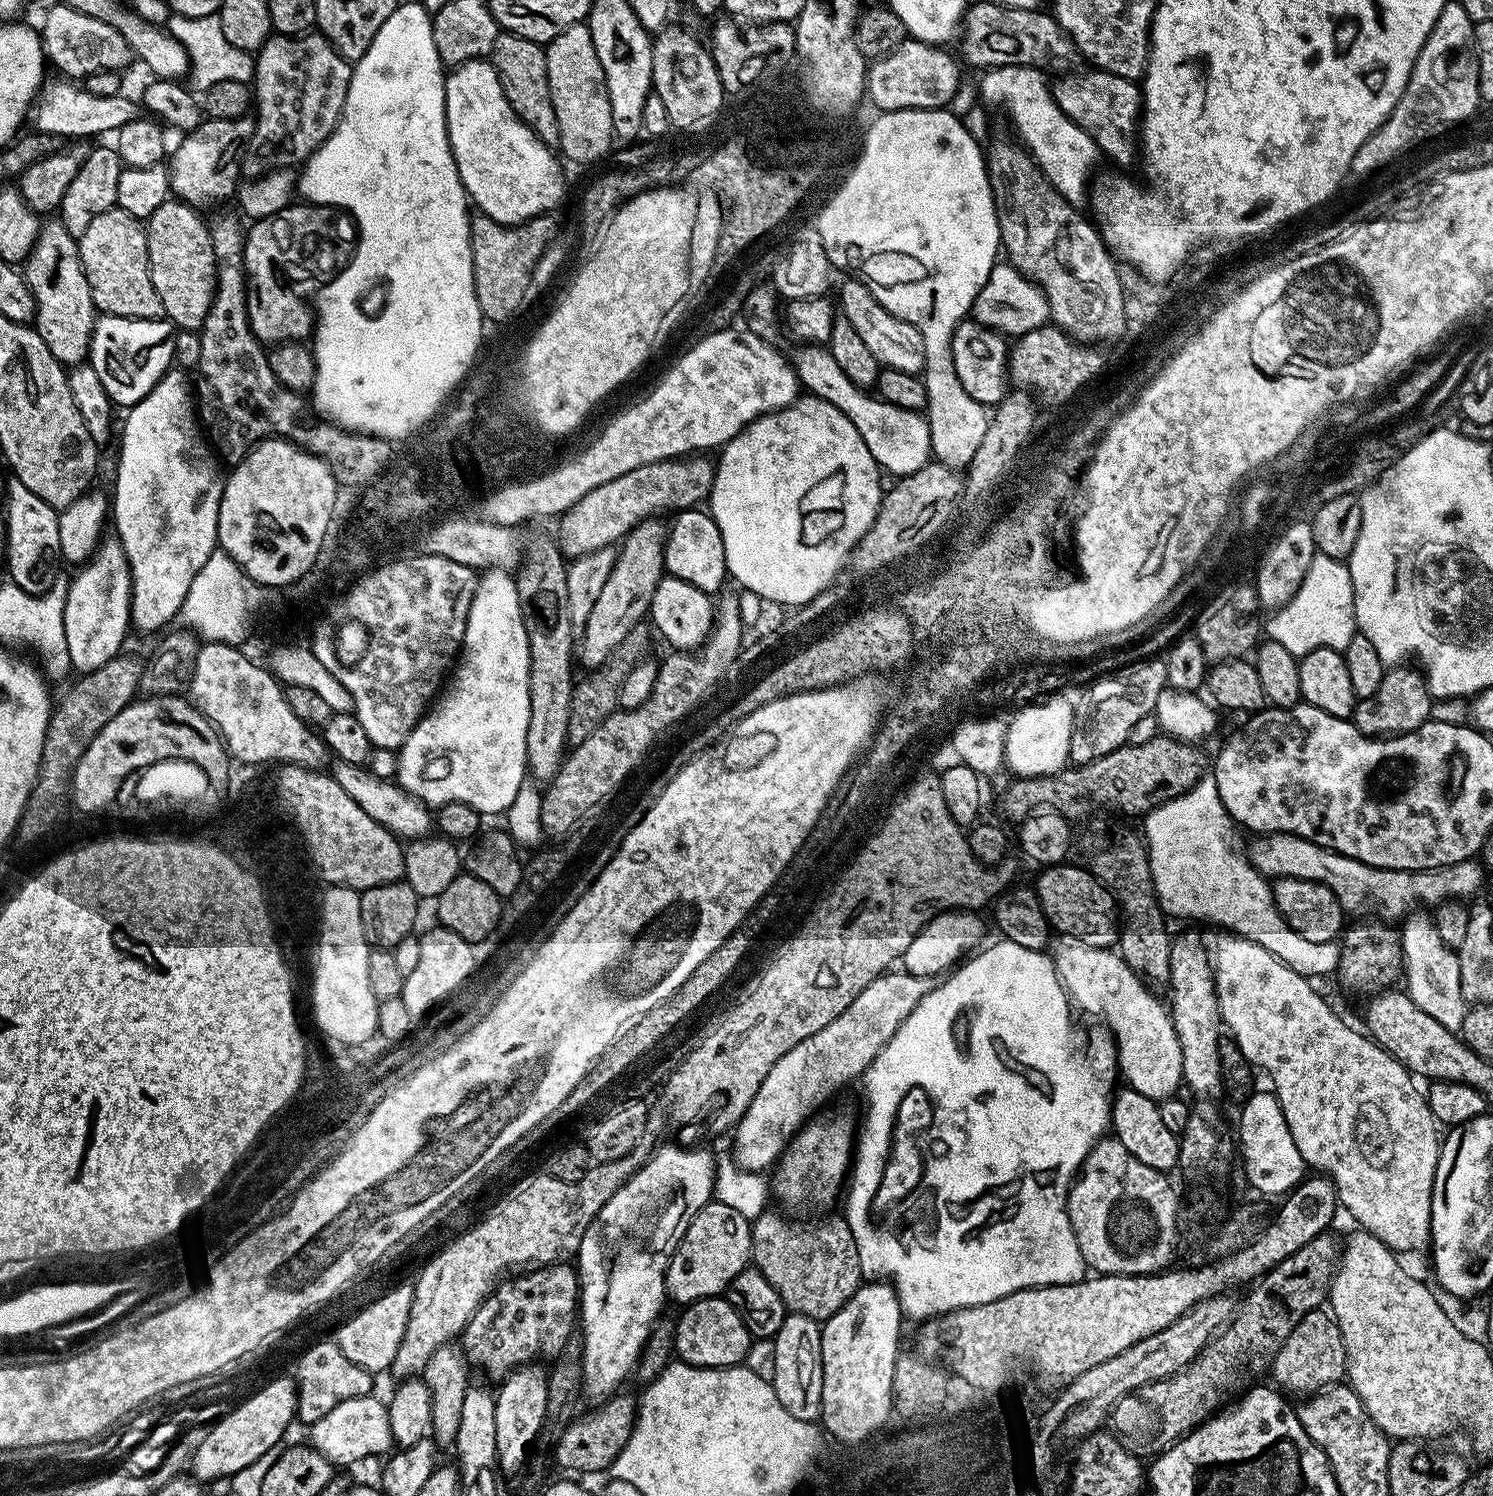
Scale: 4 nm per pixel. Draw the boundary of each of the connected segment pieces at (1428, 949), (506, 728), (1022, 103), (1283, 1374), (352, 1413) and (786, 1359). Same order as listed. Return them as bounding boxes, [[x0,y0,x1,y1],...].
[[1399,910,1469,1033],[395,568,530,814],[979,65,1098,206],[1270,1310,1348,1398],[310,1395,394,1466],[772,1312,822,1422]]

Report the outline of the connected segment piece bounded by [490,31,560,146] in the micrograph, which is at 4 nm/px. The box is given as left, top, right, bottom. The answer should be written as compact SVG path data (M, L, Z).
M501 31L492 47L490 63L502 82L502 90L517 118L542 143L549 146L559 145L558 114L554 114L554 102L550 98L550 82L546 74L544 48L533 40L515 36L513 32Z

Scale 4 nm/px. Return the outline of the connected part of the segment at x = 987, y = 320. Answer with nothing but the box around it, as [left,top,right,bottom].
[970,262,1050,338]

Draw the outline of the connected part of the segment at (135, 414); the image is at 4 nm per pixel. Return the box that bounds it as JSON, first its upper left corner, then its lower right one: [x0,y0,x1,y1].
[110,370,226,632]

